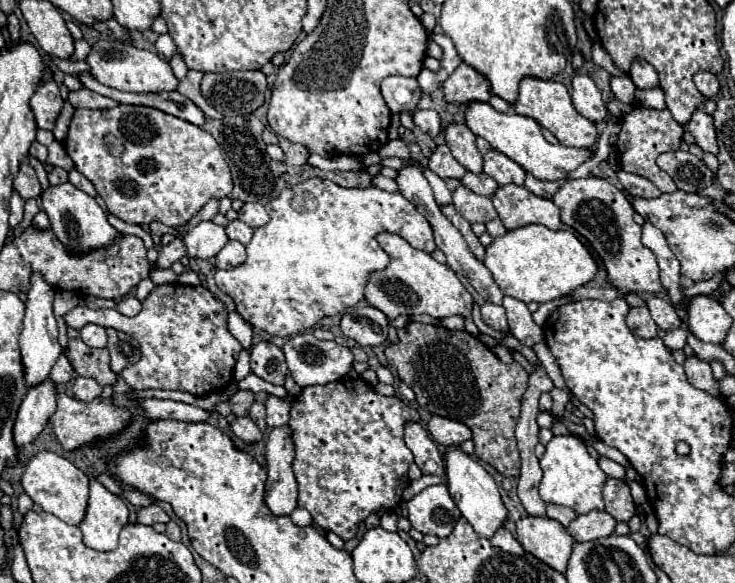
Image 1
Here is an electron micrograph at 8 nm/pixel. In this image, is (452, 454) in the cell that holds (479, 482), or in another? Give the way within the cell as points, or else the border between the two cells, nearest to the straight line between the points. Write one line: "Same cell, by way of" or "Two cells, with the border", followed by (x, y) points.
Same cell, by way of (465, 480)

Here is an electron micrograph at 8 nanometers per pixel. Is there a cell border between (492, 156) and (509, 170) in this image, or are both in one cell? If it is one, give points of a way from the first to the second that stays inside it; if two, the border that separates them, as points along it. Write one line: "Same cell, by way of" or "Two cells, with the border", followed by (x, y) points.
Same cell, by way of (503, 160)

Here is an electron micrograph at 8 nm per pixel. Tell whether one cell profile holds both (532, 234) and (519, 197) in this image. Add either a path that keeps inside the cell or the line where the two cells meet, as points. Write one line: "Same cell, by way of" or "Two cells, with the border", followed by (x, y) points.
Two cells, with the border (507, 231), (515, 230), (516, 228), (527, 226), (528, 224), (541, 224), (542, 226), (546, 226), (546, 228), (555, 231), (560, 229)

